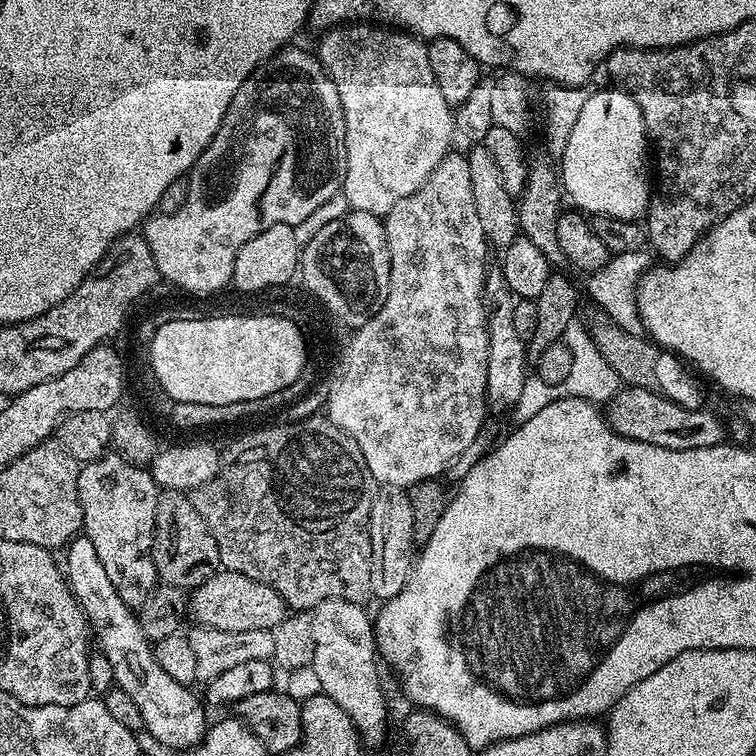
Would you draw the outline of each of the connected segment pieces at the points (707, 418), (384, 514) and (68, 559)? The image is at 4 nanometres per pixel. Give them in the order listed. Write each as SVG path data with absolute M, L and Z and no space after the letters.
M624 386L607 402L606 419L619 436L662 446L666 450L694 450L719 444L726 436L726 424L706 408L678 406L651 388Z
M381 487L370 510L370 542L372 543L372 565L370 586L377 601L393 600L406 586L412 575L414 563L414 513L410 511L410 498L402 488Z
M77 534L68 541L64 554L67 587L88 619L91 635L95 643L96 640L100 643L97 644L99 651L104 653L106 662L110 662L110 670L114 670L115 687L126 690L126 694L134 698L138 710L142 710L144 732L152 735L164 748L195 748L210 727L210 720L204 717L202 700L200 705L189 685L174 682L174 678L158 666L153 641L144 633L137 613L122 602L118 590L114 590L114 582L110 582L110 574L106 574L98 558L96 544L90 542L88 536Z

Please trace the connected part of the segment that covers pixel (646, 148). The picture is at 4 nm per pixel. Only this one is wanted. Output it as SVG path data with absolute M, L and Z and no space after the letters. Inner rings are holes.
M611 86L612 88L604 88L593 91L592 97L581 108L581 113L578 114L577 121L574 122L574 128L570 132L570 136L566 139L566 144L563 152L559 153L558 160L558 179L562 185L562 192L565 197L568 196L573 200L575 207L585 214L591 214L593 217L609 216L612 220L631 220L633 222L639 221L641 217L647 213L648 202L652 199L654 191L654 180L650 175L650 145L648 142L648 131L644 125L642 112L638 110L638 104L634 102L634 98L625 92L619 86Z

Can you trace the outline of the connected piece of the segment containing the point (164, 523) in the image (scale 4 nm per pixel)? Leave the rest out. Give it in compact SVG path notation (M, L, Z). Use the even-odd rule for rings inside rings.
M173 488L161 491L156 503L154 555L159 583L185 590L202 586L202 582L221 571L218 542L214 542L214 534L210 534L189 493L179 492Z

